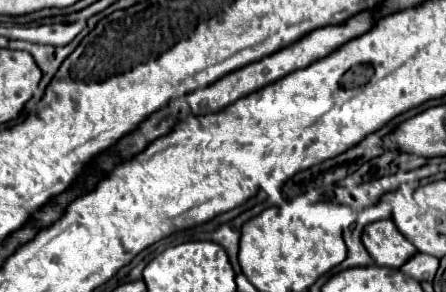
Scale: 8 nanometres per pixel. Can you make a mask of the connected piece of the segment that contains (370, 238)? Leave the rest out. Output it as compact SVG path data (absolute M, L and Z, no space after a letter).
M386 221L370 223L364 229L362 243L376 265L380 267L402 267L412 255L416 255L416 247L396 229L396 225Z

